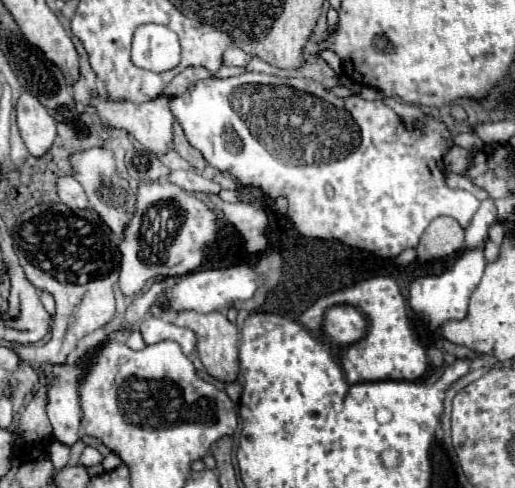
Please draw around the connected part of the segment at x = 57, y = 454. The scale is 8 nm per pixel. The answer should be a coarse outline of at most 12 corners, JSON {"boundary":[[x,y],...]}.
{"boundary":[[57,442],[49,444],[49,460],[57,470],[69,460],[69,446]]}

